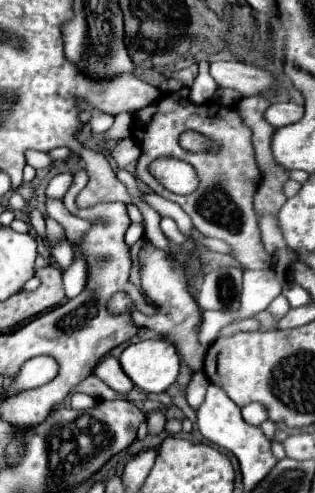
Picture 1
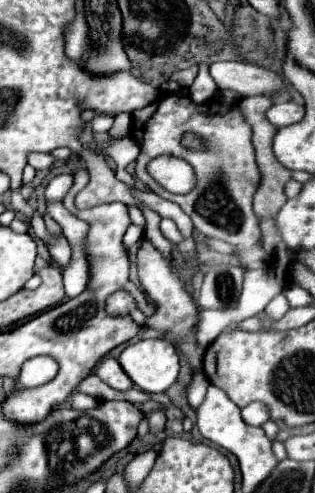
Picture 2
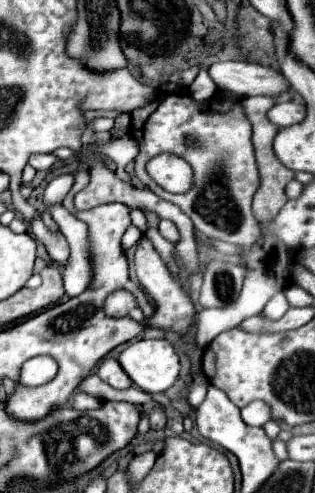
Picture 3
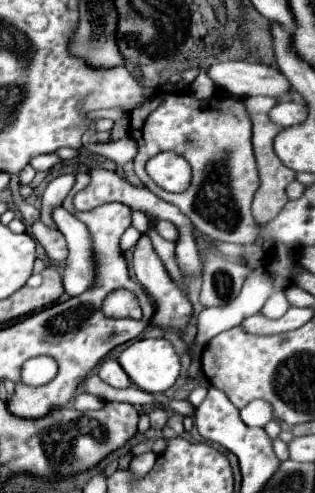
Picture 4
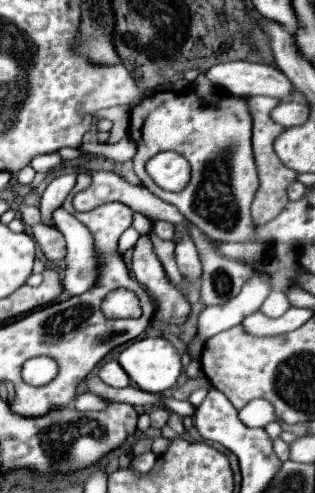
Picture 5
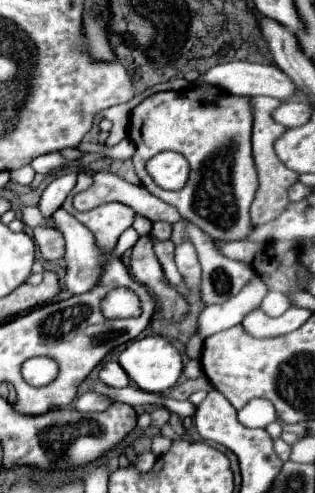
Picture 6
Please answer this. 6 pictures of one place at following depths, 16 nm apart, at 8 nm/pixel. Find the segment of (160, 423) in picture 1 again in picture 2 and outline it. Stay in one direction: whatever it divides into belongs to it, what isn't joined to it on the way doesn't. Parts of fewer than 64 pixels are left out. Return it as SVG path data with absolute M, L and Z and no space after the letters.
M154 410L148 414L148 424L150 424L150 432L162 432L164 424L166 424L166 416L162 410Z

